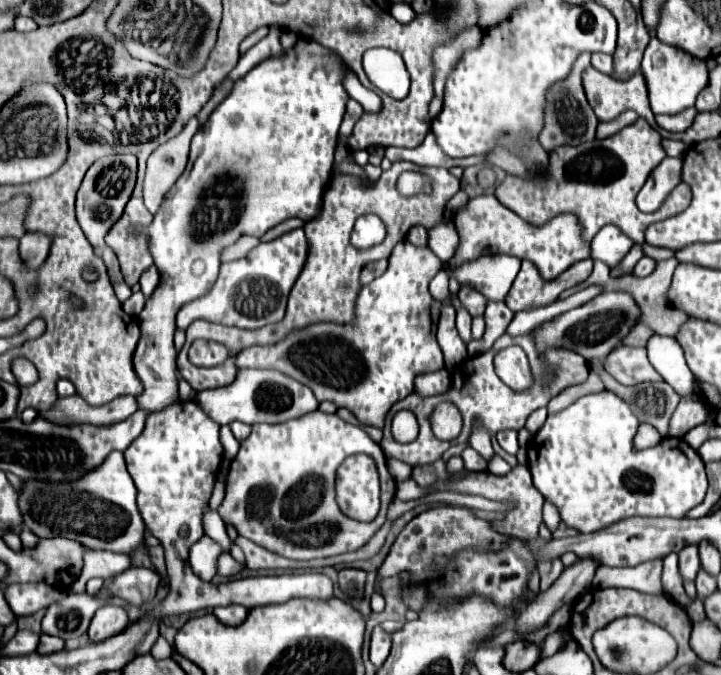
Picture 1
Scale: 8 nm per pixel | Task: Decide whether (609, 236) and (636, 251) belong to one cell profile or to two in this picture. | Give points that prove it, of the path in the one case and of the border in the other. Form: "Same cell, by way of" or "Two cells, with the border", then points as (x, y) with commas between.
Two cells, with the border (612, 271), (615, 268), (617, 268), (617, 266), (619, 266), (624, 257), (633, 247), (633, 244)

